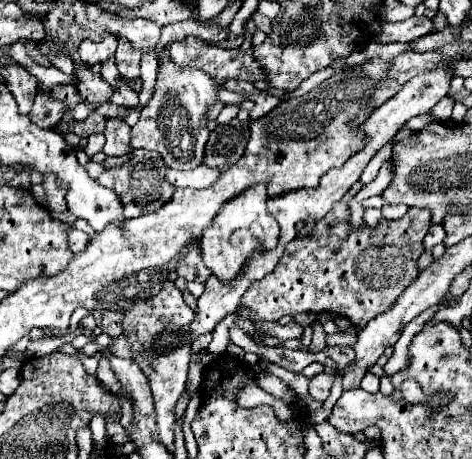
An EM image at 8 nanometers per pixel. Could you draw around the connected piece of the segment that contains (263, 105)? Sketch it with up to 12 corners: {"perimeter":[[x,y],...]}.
{"perimeter":[[227,80],[223,88],[245,94],[255,104],[251,120],[267,116],[281,104],[261,94],[251,82]]}

